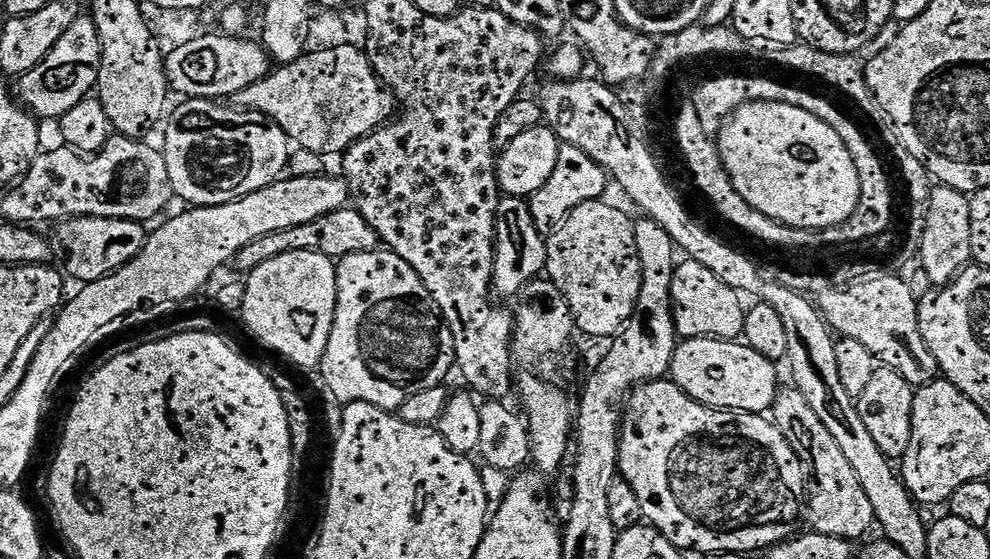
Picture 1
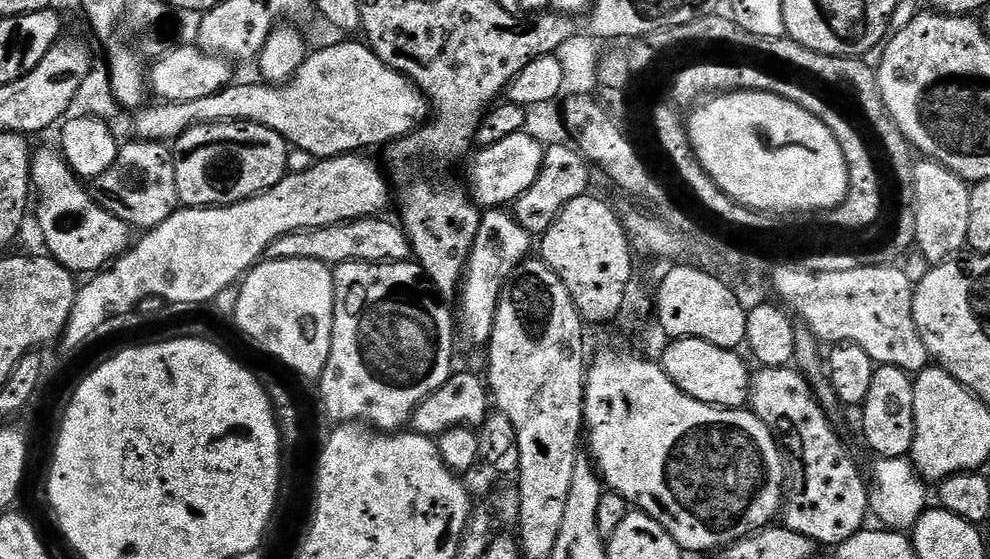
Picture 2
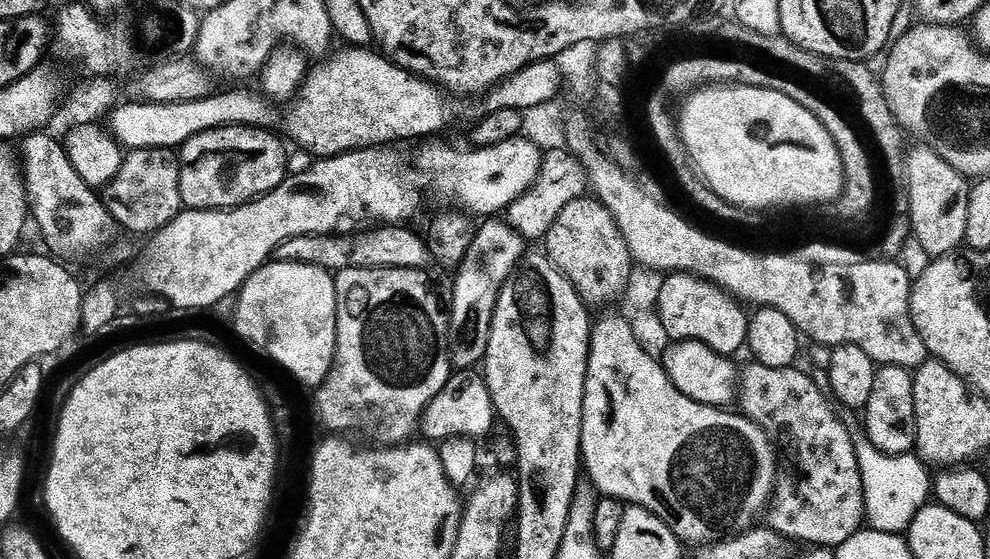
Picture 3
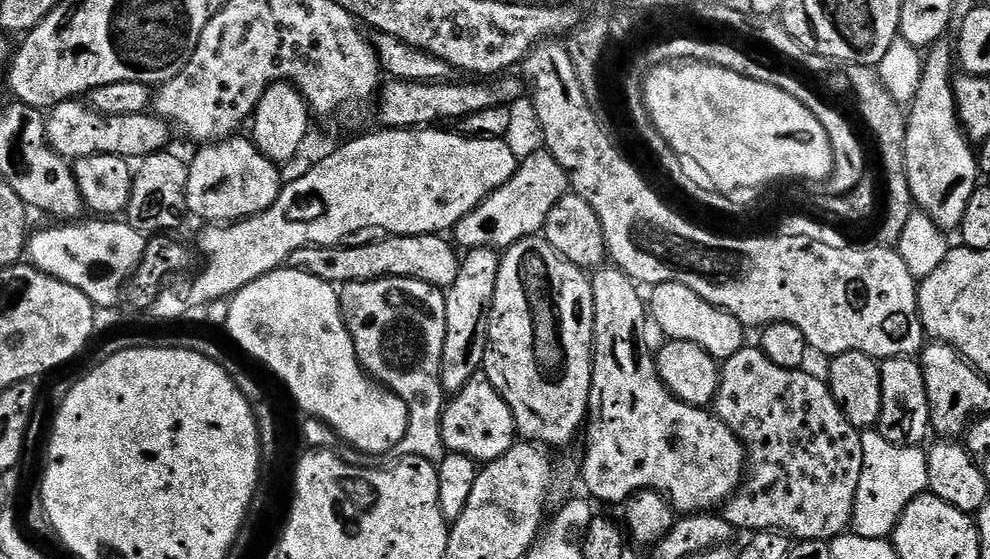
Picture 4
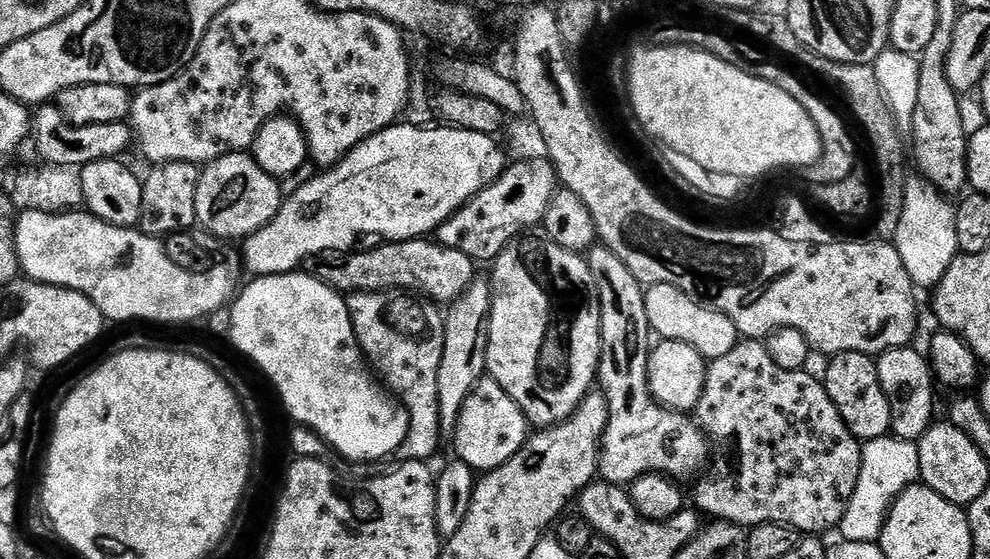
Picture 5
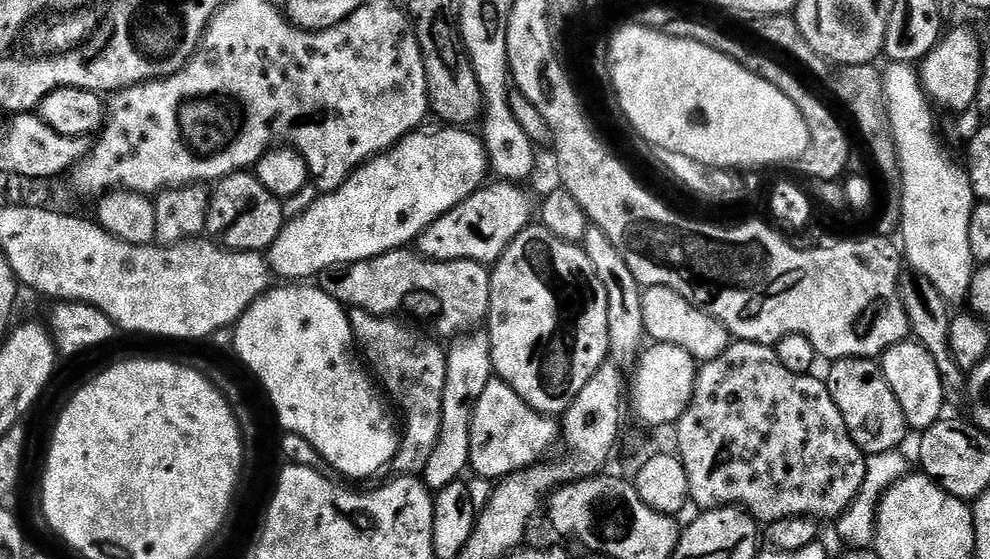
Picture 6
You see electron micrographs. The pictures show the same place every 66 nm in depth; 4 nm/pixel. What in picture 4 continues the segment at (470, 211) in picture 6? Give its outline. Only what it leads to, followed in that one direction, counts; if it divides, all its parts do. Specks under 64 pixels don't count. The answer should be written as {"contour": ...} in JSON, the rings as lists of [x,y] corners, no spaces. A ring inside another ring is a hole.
{"contour":[[[532,151],[519,161],[516,173],[501,188],[491,192],[474,211],[456,223],[455,243],[464,250],[478,247],[507,250],[514,242],[537,235],[546,218],[550,218],[550,210],[569,192],[570,176],[564,167],[548,151]]]}

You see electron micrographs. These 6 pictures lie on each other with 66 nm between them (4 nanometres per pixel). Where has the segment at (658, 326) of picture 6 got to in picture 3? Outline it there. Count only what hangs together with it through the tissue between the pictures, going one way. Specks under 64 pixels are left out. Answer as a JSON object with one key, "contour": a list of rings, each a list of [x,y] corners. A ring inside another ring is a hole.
{"contour":[[[677,272],[664,277],[659,313],[662,326],[672,342],[693,340],[710,346],[718,354],[729,358],[735,357],[739,348],[748,343],[749,313],[742,307],[741,301],[727,292],[713,286],[707,280],[690,276],[687,272]]]}

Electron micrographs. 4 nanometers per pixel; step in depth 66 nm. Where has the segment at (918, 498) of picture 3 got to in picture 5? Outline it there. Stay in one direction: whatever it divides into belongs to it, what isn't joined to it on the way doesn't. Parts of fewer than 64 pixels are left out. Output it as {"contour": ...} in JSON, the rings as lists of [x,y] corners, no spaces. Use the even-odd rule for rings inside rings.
{"contour":[[[891,435],[867,440],[861,447],[862,466],[859,470],[858,486],[847,504],[846,514],[838,529],[843,541],[877,543],[885,519],[893,503],[907,488],[920,480],[920,462],[913,441],[899,440]]]}

